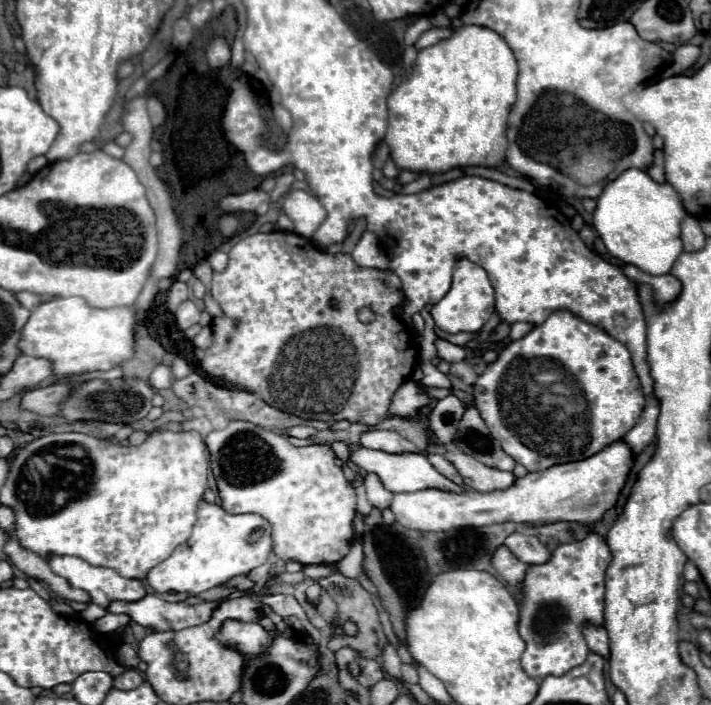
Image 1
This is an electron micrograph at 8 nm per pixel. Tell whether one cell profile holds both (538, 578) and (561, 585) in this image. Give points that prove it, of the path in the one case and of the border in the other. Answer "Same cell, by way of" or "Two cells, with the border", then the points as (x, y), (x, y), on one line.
Same cell, by way of (540, 580)

